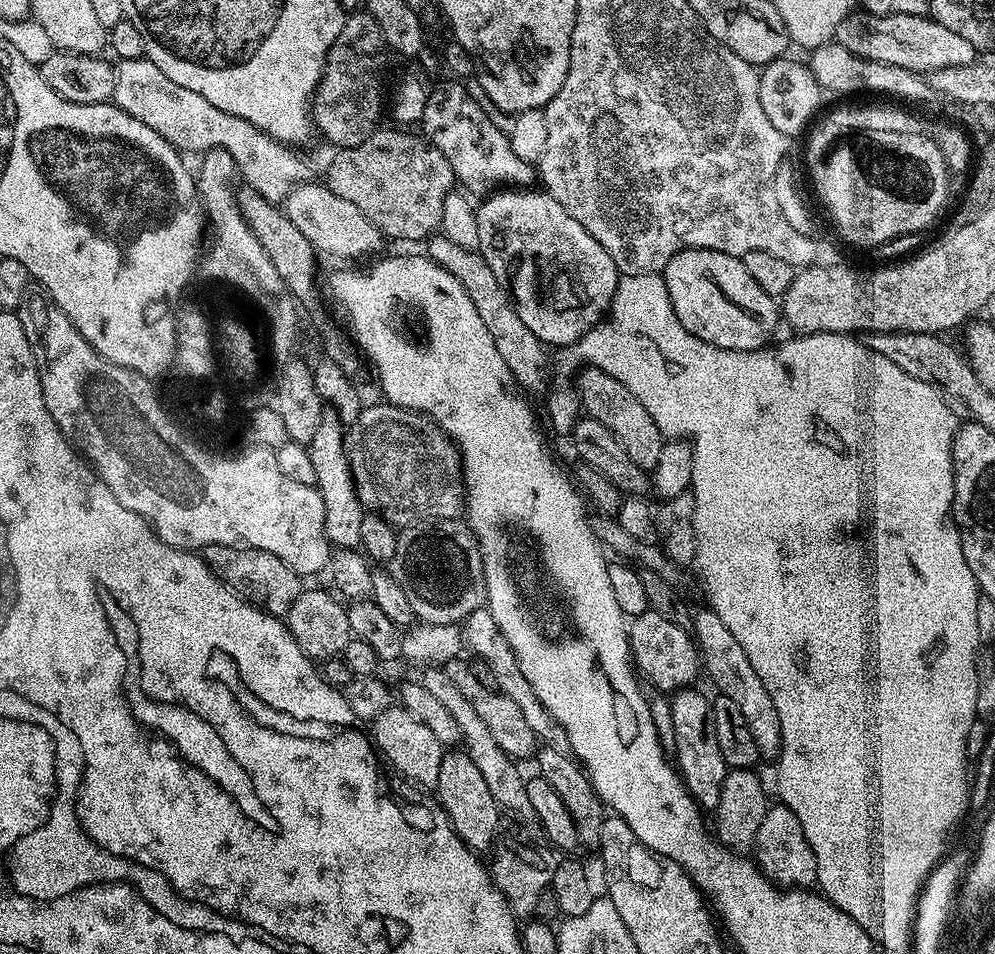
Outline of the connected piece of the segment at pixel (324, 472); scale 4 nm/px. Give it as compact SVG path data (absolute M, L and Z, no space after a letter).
M335 411L323 413L322 420L306 447L314 465L316 487L323 500L324 529L327 530L329 543L339 549L359 547L366 509L357 496L356 482L348 462L344 426Z

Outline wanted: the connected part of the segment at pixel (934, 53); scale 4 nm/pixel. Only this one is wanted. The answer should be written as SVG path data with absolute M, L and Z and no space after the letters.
M863 10L853 11L838 27L834 37L835 43L841 44L850 54L861 56L864 60L882 62L890 66L902 66L911 72L931 74L950 66L966 66L977 63L978 53L966 38L946 30L938 21L925 16L910 14L878 14Z

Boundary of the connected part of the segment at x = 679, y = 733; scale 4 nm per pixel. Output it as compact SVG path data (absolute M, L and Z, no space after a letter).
M696 686L682 688L671 697L676 743L674 764L681 780L688 787L688 793L696 799L701 809L714 810L718 806L718 798L722 798L722 782L730 769L718 746L712 717L712 700L704 697L698 689Z

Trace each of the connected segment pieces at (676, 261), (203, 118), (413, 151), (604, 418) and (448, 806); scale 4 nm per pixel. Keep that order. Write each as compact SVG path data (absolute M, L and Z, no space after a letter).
M687 248L666 262L662 275L674 314L678 314L678 322L682 322L682 326L694 334L694 338L702 338L702 342L710 342L710 346L718 346L722 350L758 350L773 339L772 331L776 323L781 323L777 297L766 294L766 290L754 282L741 257L722 254L718 250Z
M147 57L121 60L115 69L113 103L156 133L162 134L177 151L204 154L213 148L226 148L233 165L239 173L242 172L243 183L275 204L283 203L296 185L311 177L303 160L293 153L295 151L289 145L278 143L240 116L226 114L194 90L171 81Z
M381 127L358 146L333 151L326 183L338 198L354 202L385 237L424 242L439 229L446 194L454 191L452 167L423 135L393 127Z
M587 365L581 370L576 390L587 417L604 424L620 440L630 459L644 471L650 472L658 462L665 441L657 423L647 414L638 398L634 398L634 394L626 389L624 383L594 366Z
M445 751L442 766L438 770L434 795L437 796L435 799L444 813L448 815L448 823L452 825L458 838L462 838L464 845L471 848L473 852L484 854L500 828L502 809L500 804L494 802L494 794L490 794L490 786L486 786L486 778L482 778L478 766L474 766L474 758L470 758L467 751Z

